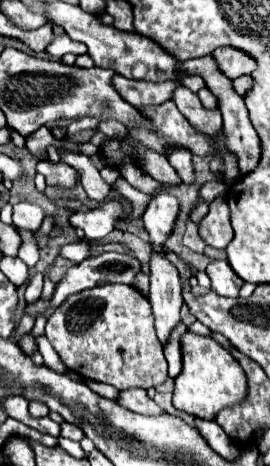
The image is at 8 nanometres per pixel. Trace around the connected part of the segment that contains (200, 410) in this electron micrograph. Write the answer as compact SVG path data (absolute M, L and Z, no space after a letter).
M184 332L180 338L180 350L182 350L182 372L176 376L174 386L174 398L172 404L188 412L196 418L214 420L216 412L220 412L224 406L238 404L244 398L244 372L240 372L240 364L232 358L232 354L220 346L214 338L200 336L194 332Z

